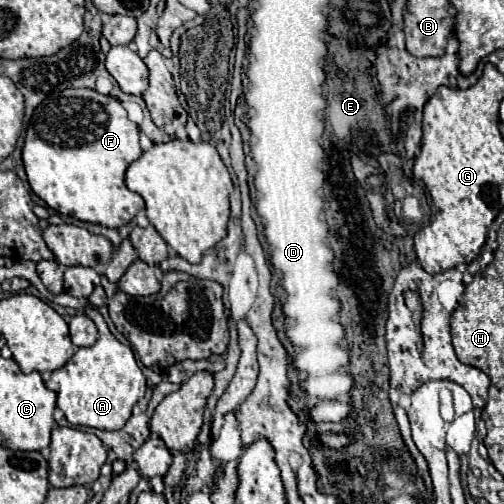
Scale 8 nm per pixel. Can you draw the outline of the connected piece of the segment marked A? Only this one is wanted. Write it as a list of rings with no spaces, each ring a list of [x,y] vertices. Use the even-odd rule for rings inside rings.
[[[89,306],[85,310],[99,328],[99,340],[89,348],[79,348],[73,358],[51,374],[45,382],[49,390],[57,392],[57,406],[65,418],[75,426],[89,426],[101,430],[119,430],[131,416],[133,406],[145,396],[147,378],[135,362],[135,354],[129,346],[121,344],[107,328],[103,316]]]

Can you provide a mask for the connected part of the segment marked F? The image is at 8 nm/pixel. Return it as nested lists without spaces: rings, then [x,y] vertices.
[[[69,88],[63,90],[59,98],[41,102],[33,112],[23,146],[23,164],[31,190],[55,212],[107,228],[121,228],[145,208],[143,198],[125,186],[125,170],[129,166],[127,158],[139,158],[141,154],[139,126],[129,120],[127,110],[119,100],[107,98],[91,88]]]

